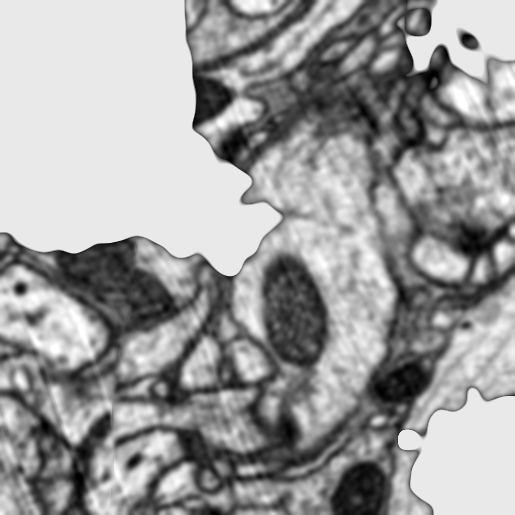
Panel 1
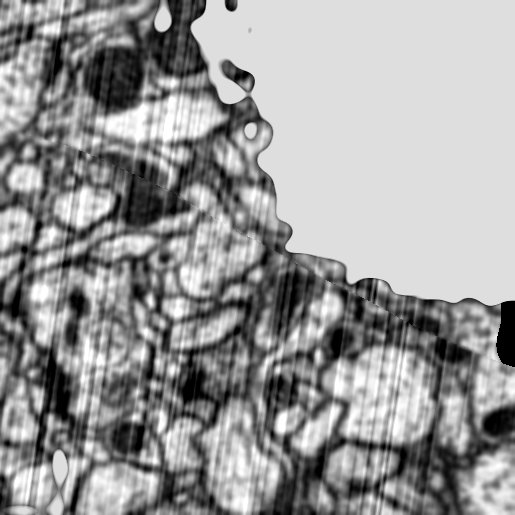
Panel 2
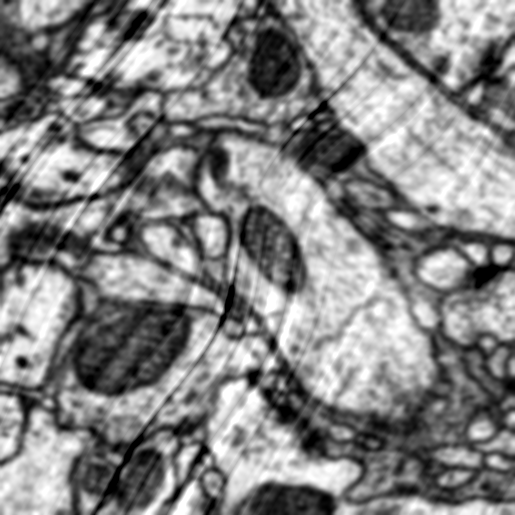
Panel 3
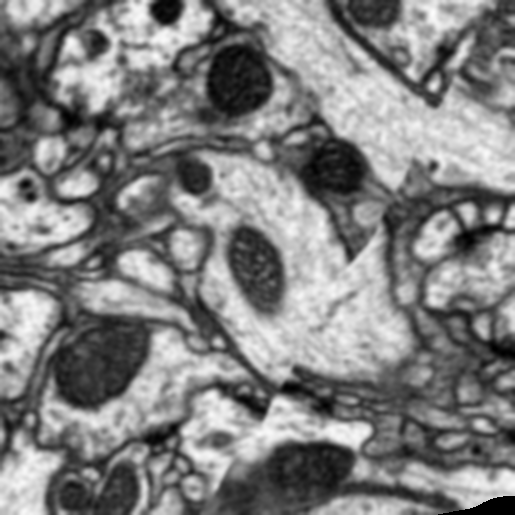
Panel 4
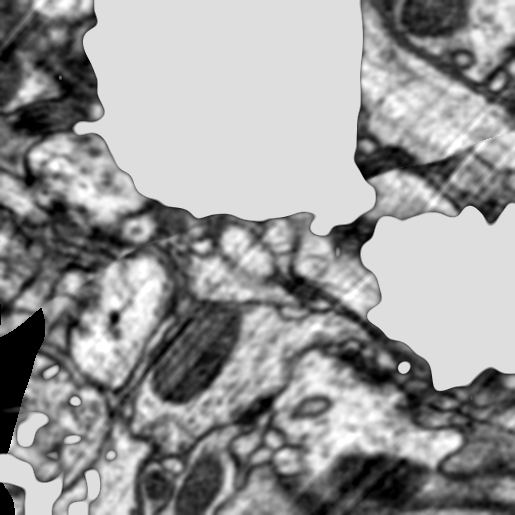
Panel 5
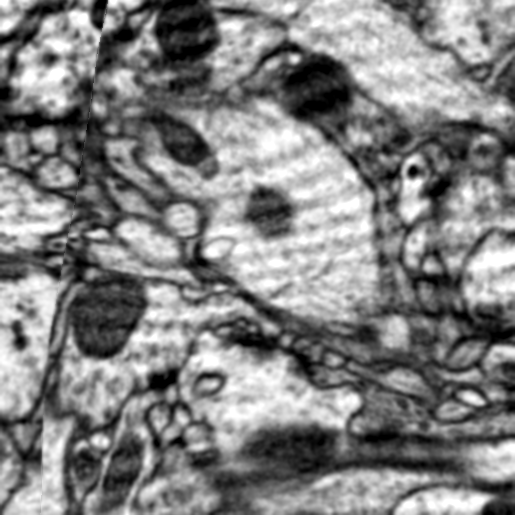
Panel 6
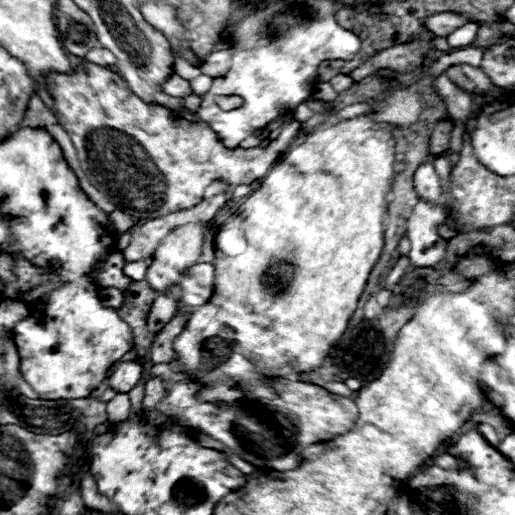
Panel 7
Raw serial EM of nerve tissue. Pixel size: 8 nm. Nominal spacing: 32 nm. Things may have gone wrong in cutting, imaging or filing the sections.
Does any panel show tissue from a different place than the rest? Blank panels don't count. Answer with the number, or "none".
2

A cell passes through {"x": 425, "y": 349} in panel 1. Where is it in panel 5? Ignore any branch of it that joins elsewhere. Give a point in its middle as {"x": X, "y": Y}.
{"x": 463, "y": 179}

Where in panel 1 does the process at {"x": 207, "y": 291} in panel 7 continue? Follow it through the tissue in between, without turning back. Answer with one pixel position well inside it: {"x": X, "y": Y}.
{"x": 252, "y": 362}

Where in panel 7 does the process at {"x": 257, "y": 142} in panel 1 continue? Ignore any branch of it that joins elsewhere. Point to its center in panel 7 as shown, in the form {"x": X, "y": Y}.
{"x": 341, "y": 82}

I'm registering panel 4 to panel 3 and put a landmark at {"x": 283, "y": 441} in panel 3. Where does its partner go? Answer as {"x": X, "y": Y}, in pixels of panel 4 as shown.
{"x": 292, "y": 407}

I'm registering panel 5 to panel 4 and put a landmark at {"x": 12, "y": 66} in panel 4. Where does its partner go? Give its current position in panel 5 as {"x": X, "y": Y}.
{"x": 42, "y": 59}

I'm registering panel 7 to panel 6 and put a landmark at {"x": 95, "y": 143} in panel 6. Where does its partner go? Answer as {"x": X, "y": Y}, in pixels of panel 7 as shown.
{"x": 146, "y": 359}

